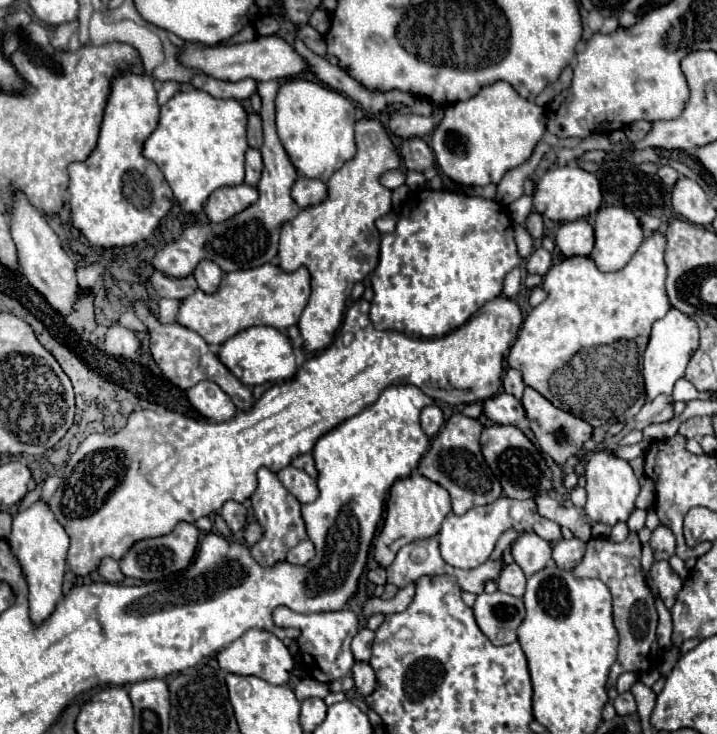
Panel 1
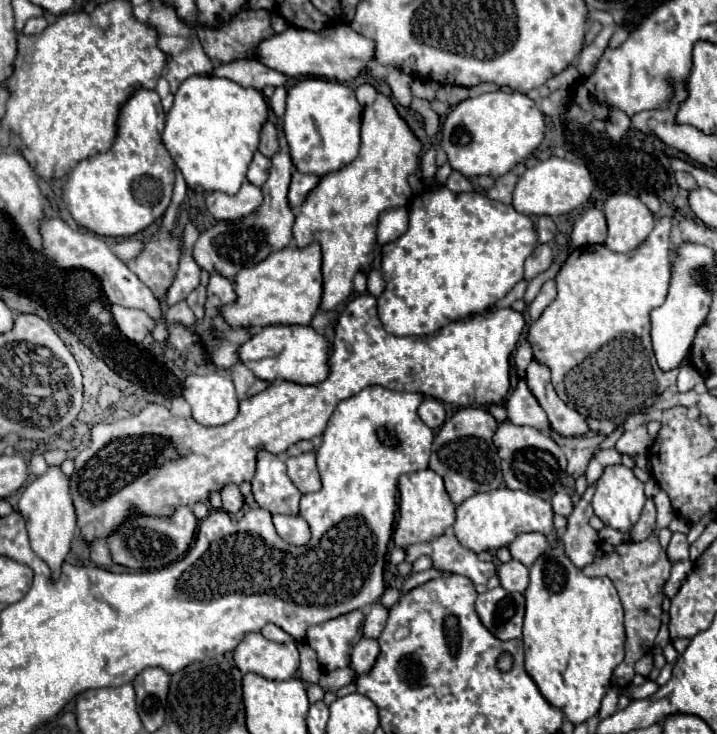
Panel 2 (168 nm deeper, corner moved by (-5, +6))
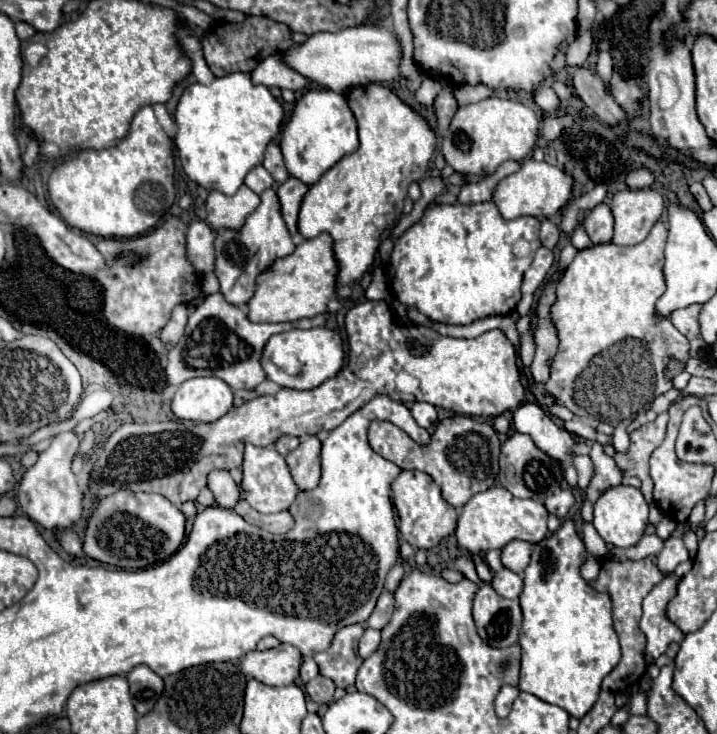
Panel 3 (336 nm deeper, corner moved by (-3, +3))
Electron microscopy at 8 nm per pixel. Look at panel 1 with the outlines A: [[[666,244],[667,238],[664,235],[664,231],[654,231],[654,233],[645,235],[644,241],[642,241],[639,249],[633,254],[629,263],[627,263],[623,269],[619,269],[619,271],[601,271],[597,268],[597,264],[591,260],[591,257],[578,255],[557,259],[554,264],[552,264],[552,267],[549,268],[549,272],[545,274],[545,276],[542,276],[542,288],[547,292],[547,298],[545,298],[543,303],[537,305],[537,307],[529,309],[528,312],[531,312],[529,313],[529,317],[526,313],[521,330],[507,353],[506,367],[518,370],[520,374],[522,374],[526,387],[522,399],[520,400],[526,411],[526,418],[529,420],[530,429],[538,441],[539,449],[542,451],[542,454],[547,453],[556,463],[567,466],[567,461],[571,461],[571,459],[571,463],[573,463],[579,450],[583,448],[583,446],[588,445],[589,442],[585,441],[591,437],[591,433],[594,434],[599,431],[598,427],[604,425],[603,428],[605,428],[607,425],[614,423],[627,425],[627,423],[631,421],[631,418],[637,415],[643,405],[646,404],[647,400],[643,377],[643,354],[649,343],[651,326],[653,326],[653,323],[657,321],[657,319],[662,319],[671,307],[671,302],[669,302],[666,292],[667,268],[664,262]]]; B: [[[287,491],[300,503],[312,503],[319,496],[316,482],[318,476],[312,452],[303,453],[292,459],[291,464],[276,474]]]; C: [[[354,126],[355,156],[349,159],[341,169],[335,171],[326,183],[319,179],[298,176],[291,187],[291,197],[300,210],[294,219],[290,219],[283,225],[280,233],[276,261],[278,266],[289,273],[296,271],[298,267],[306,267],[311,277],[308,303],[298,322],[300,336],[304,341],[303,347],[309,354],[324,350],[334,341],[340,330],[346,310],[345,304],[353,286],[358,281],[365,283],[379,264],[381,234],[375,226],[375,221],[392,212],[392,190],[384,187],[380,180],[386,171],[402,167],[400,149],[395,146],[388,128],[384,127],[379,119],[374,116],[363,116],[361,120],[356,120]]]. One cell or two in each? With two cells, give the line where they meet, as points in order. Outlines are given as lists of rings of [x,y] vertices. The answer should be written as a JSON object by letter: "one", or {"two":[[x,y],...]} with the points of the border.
{"A":{"two":[[526,386],[532,386],[555,406],[582,418],[595,431]]},"B":{"two":[[289,464],[304,470],[315,478]]},"C":{"two":[[326,183],[326,196],[317,204],[306,206],[300,210]]}}

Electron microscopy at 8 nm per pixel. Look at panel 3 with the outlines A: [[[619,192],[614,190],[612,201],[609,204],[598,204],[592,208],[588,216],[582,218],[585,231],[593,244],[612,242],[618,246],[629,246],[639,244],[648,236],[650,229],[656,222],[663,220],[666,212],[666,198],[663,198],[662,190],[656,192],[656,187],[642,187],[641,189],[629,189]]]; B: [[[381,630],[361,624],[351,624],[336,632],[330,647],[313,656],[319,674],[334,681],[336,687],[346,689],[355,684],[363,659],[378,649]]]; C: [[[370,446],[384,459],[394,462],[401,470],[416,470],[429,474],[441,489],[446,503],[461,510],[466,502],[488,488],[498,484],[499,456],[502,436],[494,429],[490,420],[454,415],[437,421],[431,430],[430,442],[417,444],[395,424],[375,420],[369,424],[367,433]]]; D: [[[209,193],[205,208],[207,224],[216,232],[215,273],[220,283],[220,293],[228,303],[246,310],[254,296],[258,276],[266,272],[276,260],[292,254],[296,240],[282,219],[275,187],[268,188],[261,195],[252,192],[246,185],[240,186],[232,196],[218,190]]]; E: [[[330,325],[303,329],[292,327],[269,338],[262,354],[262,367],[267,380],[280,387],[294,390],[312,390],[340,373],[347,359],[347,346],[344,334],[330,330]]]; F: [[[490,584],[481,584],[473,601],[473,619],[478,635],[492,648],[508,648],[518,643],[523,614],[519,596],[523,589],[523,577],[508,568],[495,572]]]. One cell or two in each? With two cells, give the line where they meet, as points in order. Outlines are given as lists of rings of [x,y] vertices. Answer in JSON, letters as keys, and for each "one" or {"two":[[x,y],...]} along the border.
{"A":{"two":[[609,205],[608,207],[614,221],[611,240]]},"B":{"two":[[364,626],[357,648],[363,658]]},"C":"one","D":{"two":[[261,195],[257,206],[238,229],[223,228],[216,232]]},"E":"one","F":{"two":[[490,583],[503,597],[518,599]]}}

